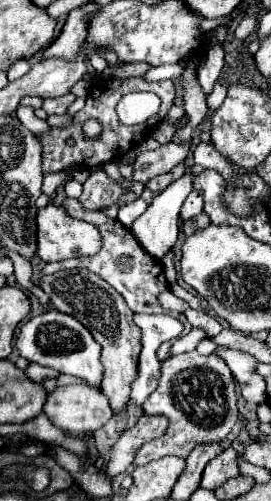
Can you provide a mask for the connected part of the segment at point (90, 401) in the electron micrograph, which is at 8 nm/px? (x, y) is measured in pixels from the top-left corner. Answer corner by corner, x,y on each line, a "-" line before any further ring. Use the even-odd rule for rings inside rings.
65,385
47,393
43,413
63,431
97,431
113,415
109,399
89,385

